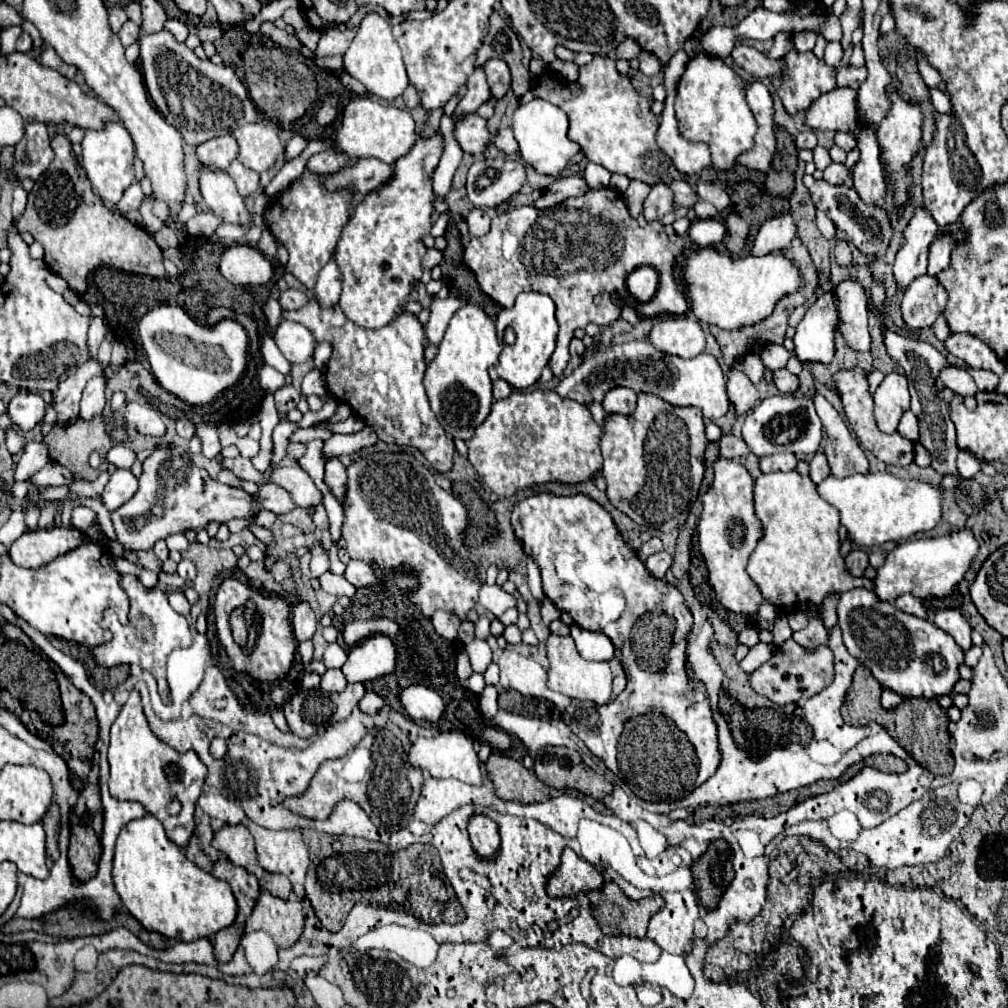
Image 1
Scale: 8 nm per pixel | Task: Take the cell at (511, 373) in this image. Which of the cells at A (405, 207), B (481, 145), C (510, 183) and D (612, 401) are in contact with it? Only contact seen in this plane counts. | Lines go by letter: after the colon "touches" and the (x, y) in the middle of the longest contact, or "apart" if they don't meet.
A: apart
B: apart
C: apart
D: apart

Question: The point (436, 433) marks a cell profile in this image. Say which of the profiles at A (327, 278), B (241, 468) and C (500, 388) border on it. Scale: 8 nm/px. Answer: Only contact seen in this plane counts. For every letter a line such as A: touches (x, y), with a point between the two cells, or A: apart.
A: touches (322, 306)
B: apart
C: apart

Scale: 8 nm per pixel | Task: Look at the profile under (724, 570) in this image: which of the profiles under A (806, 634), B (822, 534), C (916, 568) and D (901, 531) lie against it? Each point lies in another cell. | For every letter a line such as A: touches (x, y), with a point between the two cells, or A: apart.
A: apart
B: touches (755, 545)
C: apart
D: apart

